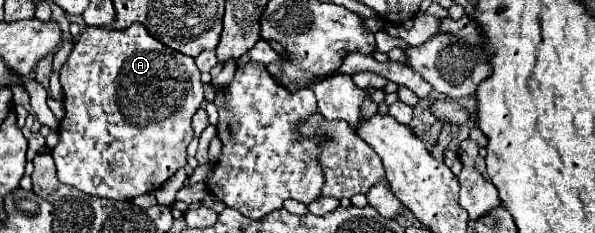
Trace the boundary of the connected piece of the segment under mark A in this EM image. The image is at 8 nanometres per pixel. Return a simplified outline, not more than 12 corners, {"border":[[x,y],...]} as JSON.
{"border":[[88,26],[60,70],[58,178],[132,200],[186,166],[192,56]]}

